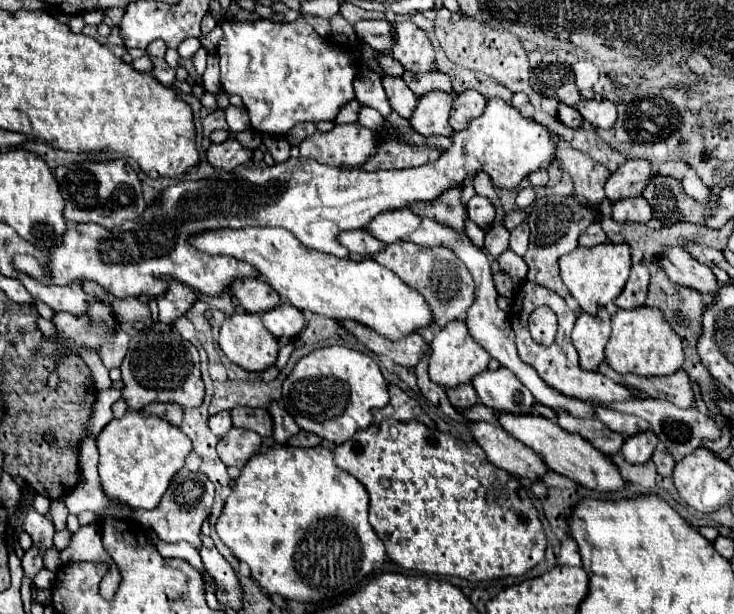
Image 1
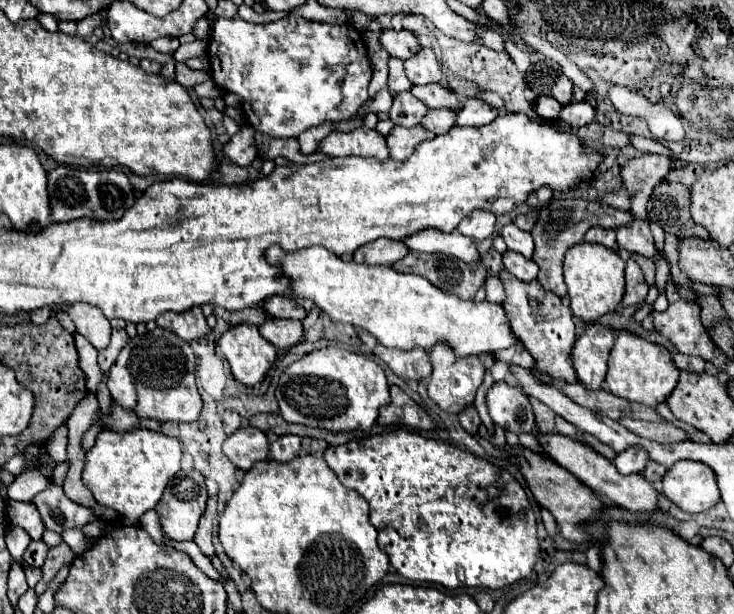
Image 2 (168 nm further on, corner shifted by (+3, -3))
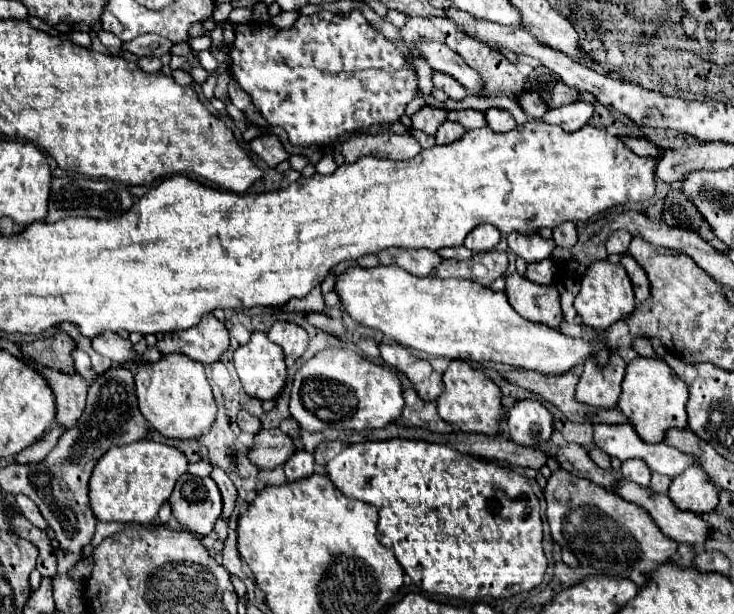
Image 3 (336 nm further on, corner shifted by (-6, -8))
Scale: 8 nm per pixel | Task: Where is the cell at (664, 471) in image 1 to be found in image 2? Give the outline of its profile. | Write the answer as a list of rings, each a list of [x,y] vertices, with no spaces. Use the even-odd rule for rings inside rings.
[[[650,461],[650,463],[646,465],[646,469],[644,469],[644,477],[646,477],[650,483],[660,481],[660,479],[664,477],[664,473],[666,473],[666,467],[660,465],[660,463],[656,463],[656,461]]]

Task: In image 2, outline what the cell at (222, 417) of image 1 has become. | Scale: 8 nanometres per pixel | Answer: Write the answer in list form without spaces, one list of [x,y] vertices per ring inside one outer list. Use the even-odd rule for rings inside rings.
[[[224,411],[224,413],[222,413],[222,423],[224,423],[224,431],[226,431],[228,435],[232,435],[236,429],[242,427],[242,419],[240,419],[240,415],[236,415],[234,411]]]

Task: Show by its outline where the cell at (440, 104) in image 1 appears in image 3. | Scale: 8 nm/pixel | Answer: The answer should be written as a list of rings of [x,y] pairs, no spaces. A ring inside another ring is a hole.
[[[447,120],[447,122],[437,130],[435,140],[437,140],[437,144],[453,144],[453,142],[459,140],[463,134],[465,134],[465,128],[461,128],[461,124]]]

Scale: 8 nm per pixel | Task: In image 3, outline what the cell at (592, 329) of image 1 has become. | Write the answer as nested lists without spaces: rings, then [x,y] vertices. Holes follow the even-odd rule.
[[[613,356],[613,364],[609,364],[605,372],[597,372],[597,368],[593,368],[593,360],[587,360],[583,364],[575,398],[589,406],[613,408],[621,394],[623,376],[625,376],[625,362],[621,356]]]

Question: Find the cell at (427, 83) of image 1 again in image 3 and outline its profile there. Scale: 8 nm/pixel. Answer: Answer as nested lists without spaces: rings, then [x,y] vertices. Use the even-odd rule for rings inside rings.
[[[467,108],[467,110],[451,110],[449,112],[449,120],[453,122],[459,122],[463,128],[467,130],[473,130],[473,128],[483,128],[487,126],[485,122],[485,114],[479,112],[479,110],[473,110],[473,108]]]

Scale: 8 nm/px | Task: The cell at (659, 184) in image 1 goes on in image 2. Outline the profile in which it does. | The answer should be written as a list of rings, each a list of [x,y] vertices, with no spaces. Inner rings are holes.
[[[662,181],[652,191],[646,209],[650,219],[658,223],[666,233],[674,233],[676,237],[708,237],[708,231],[702,225],[696,225],[690,217],[690,189],[682,183]]]

